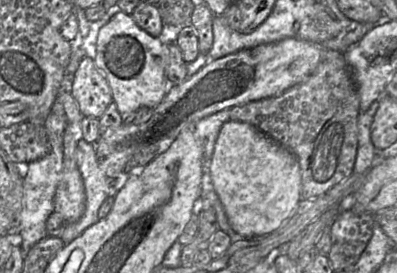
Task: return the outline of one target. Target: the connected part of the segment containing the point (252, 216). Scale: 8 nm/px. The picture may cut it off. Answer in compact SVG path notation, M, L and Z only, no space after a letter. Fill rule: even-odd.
M229 120L222 125L208 172L228 222L241 238L273 233L290 218L301 201L301 170L295 155L245 122Z

